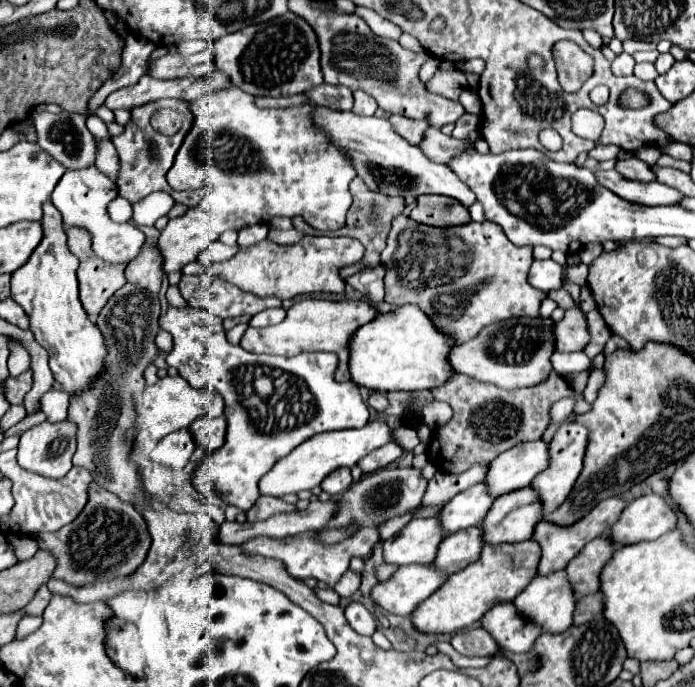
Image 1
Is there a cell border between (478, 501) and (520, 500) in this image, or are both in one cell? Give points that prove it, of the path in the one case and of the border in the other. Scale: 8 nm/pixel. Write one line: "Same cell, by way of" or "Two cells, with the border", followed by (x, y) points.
Two cells, with the border (480, 525), (481, 521), (484, 519), (485, 513), (488, 513), (488, 510), (490, 509), (490, 506), (492, 506), (493, 501), (495, 499)

